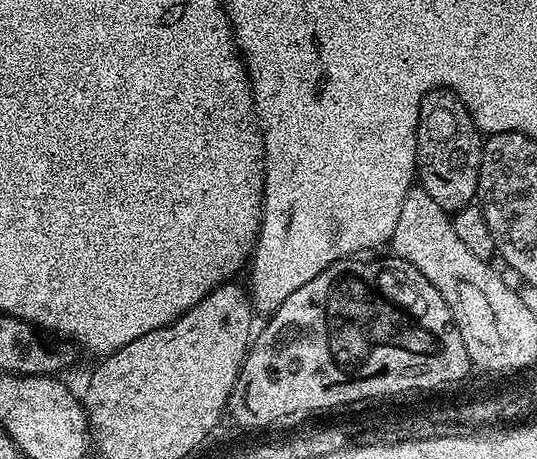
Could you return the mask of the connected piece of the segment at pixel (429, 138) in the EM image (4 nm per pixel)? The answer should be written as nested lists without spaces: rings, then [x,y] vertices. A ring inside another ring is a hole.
[[[434,88],[426,93],[418,111],[416,134],[416,180],[425,192],[436,198],[445,212],[455,214],[475,203],[482,165],[483,133],[470,117],[470,111],[449,88]]]

